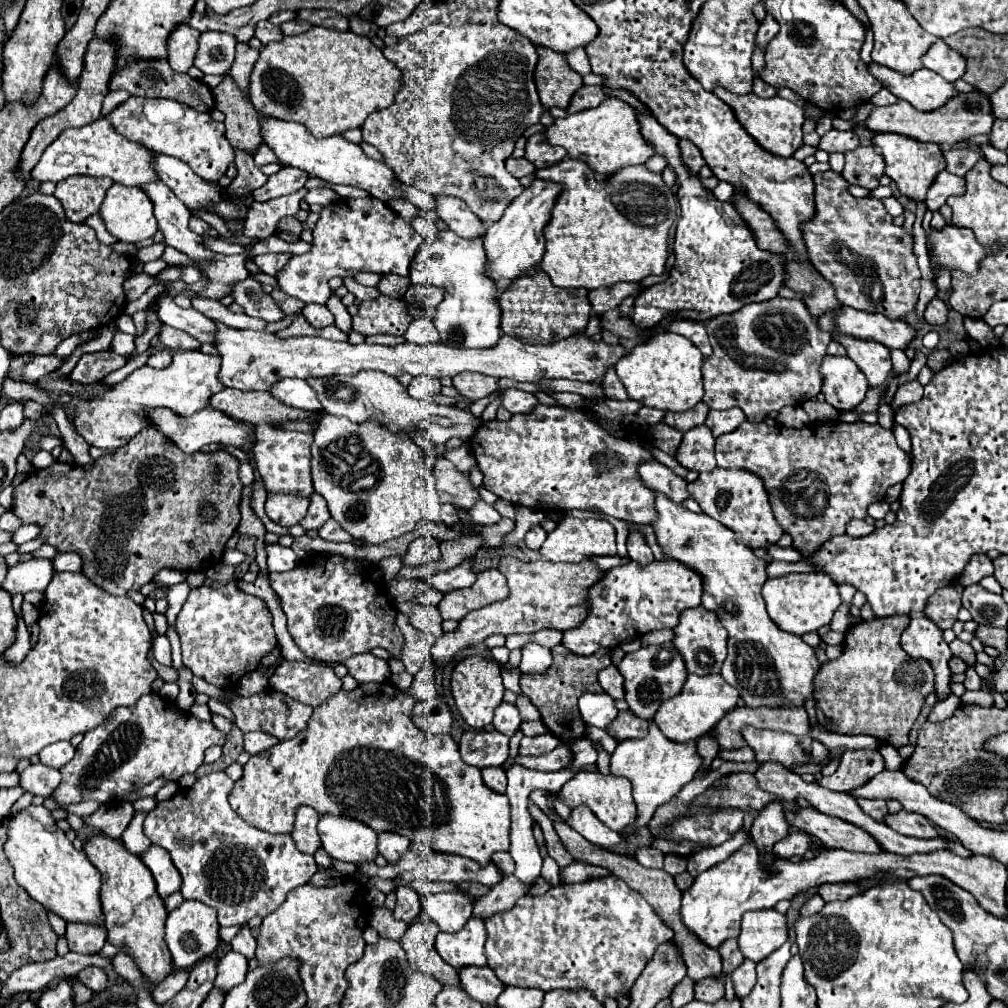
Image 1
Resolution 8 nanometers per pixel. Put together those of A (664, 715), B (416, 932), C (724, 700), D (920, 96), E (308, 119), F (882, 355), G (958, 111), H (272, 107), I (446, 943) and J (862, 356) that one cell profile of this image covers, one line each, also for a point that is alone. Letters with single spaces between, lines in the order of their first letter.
A C
B
D
E H
F J
G
I

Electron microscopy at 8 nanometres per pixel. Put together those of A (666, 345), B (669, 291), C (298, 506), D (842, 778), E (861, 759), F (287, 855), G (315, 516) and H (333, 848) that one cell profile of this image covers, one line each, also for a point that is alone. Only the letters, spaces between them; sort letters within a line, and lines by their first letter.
A
B
C
D E
F
G
H

